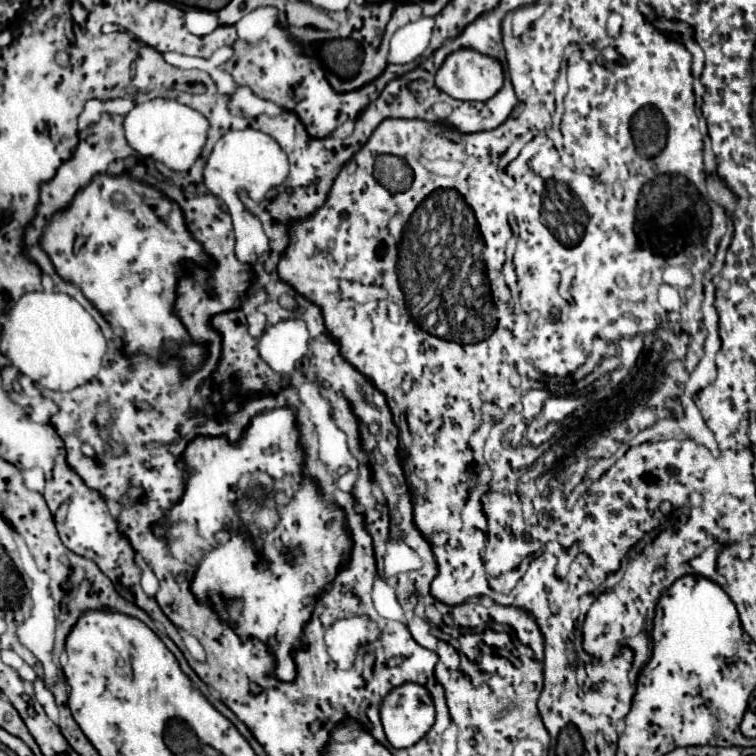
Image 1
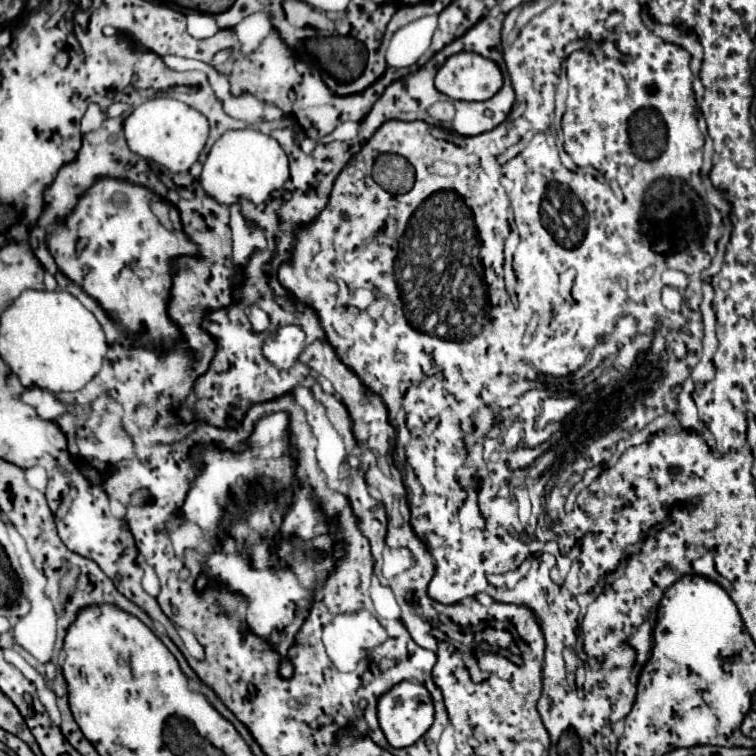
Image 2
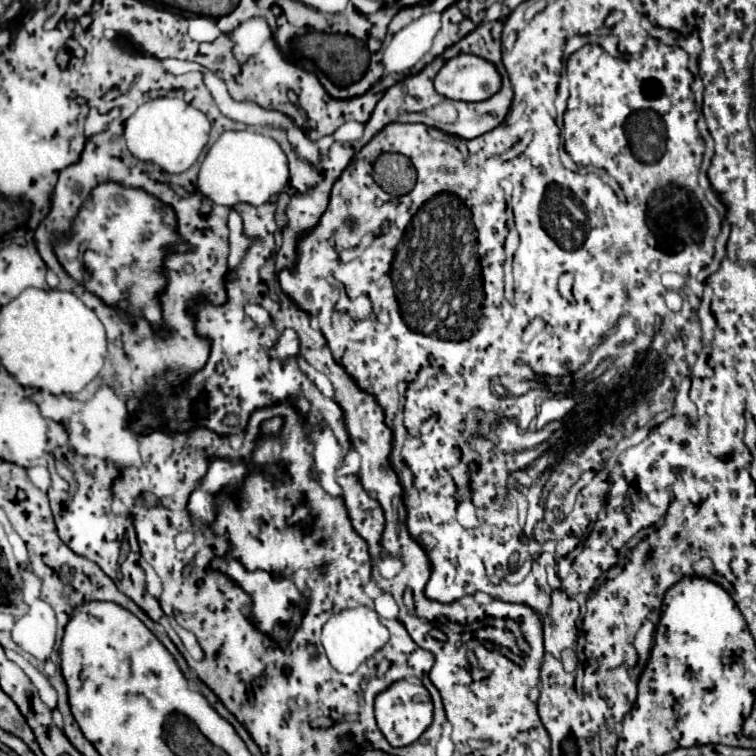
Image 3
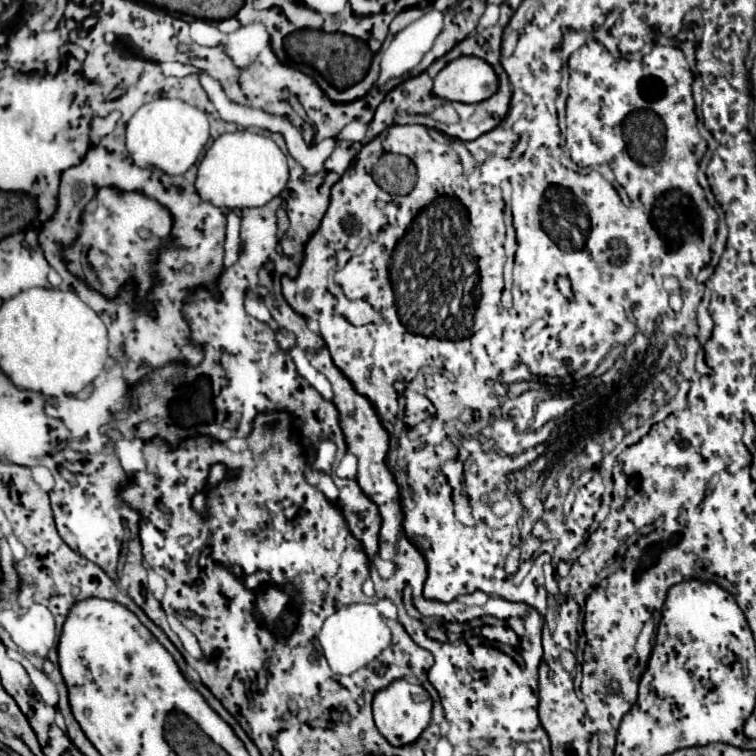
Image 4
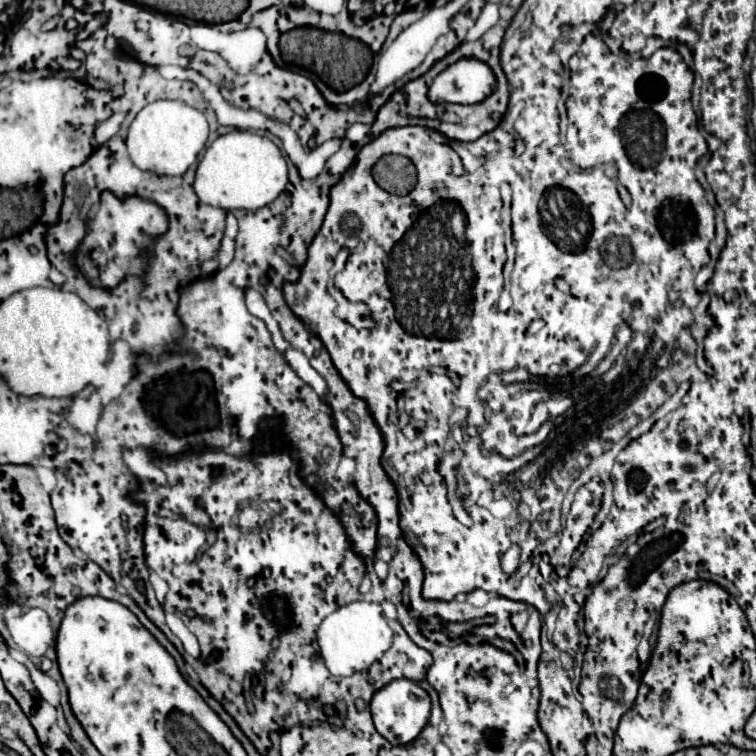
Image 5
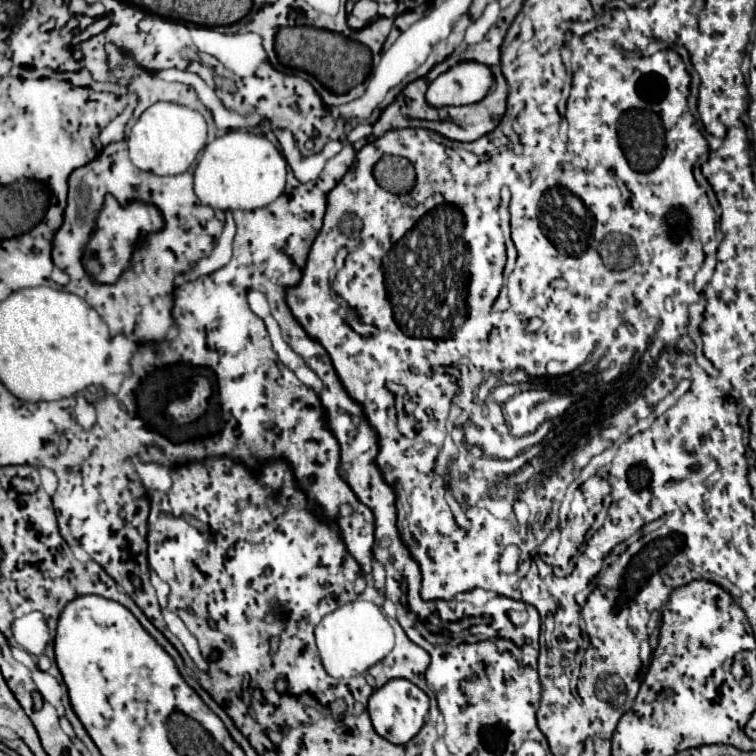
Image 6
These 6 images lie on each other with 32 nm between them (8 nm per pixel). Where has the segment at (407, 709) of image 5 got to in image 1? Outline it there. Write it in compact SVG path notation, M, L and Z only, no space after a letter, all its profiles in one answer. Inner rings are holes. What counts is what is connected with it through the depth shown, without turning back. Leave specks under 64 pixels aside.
M408 682L408 684L394 688L384 698L384 704L380 708L380 718L382 718L382 726L384 726L388 742L394 748L410 748L432 728L432 724L436 720L436 710L434 710L434 702L430 698L430 692L420 684Z

